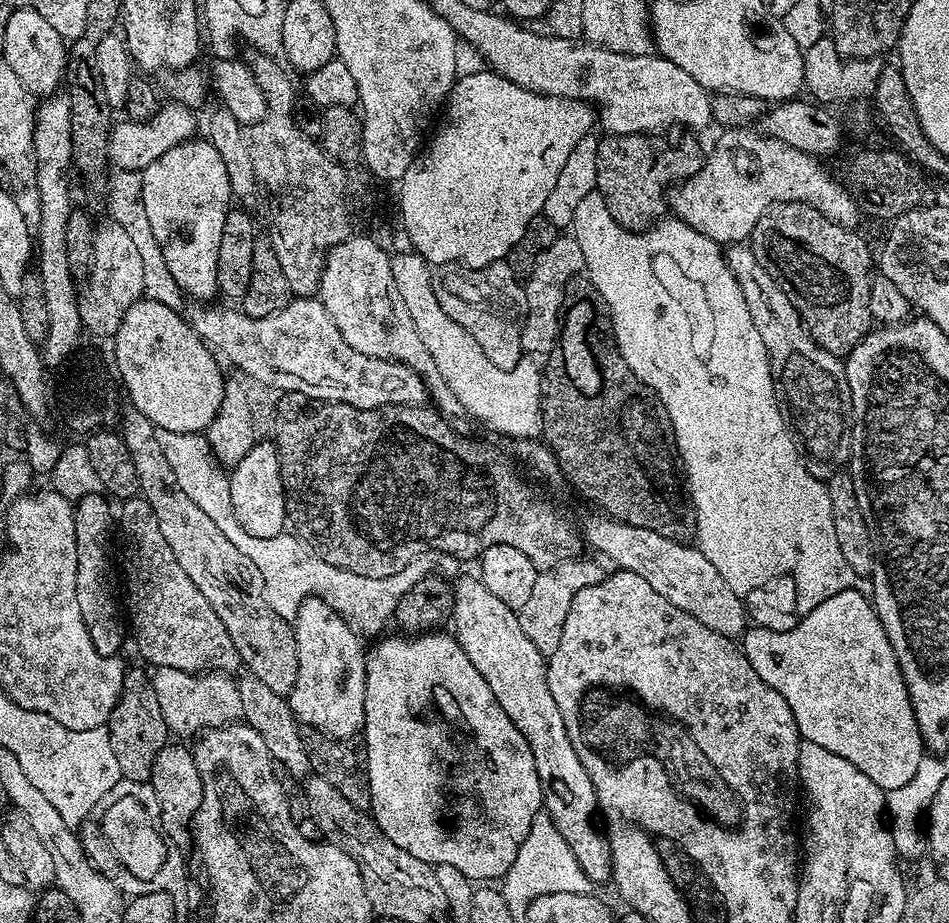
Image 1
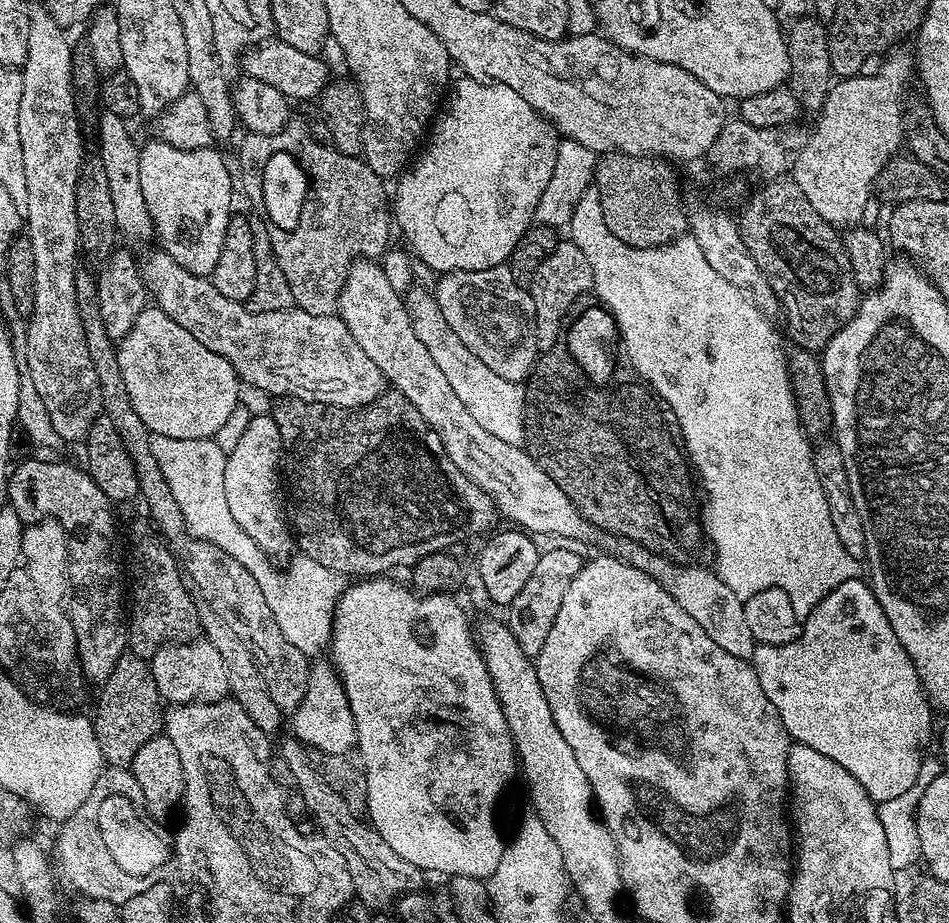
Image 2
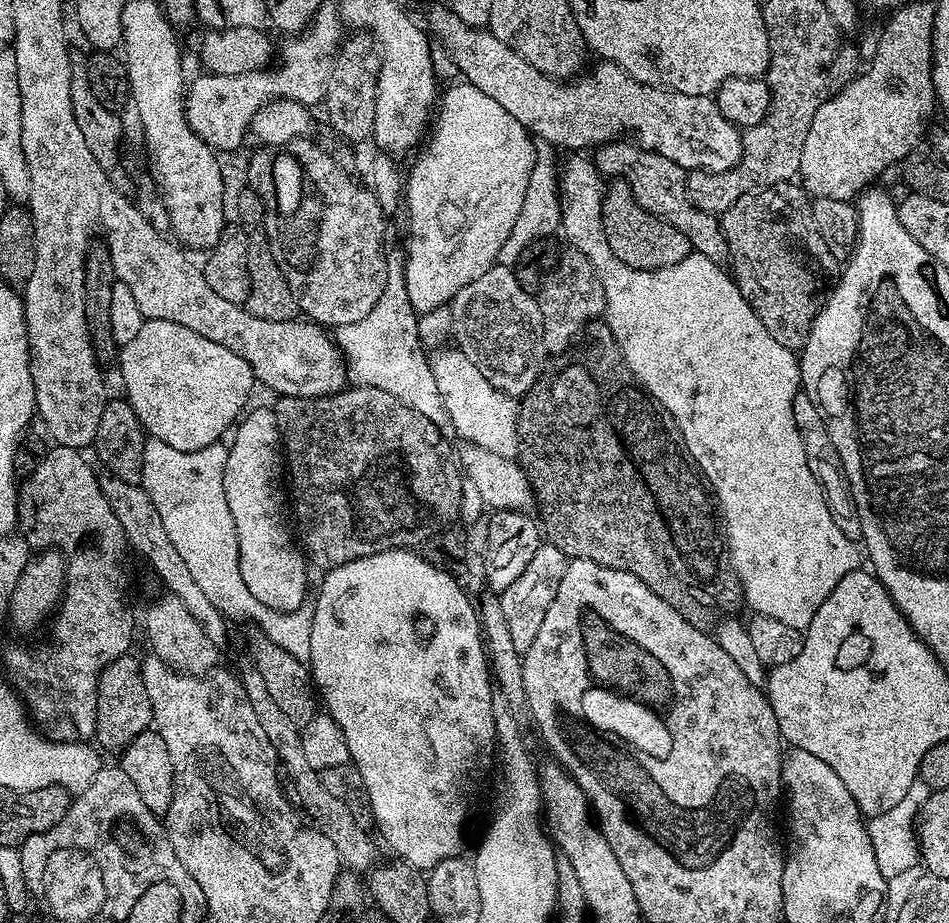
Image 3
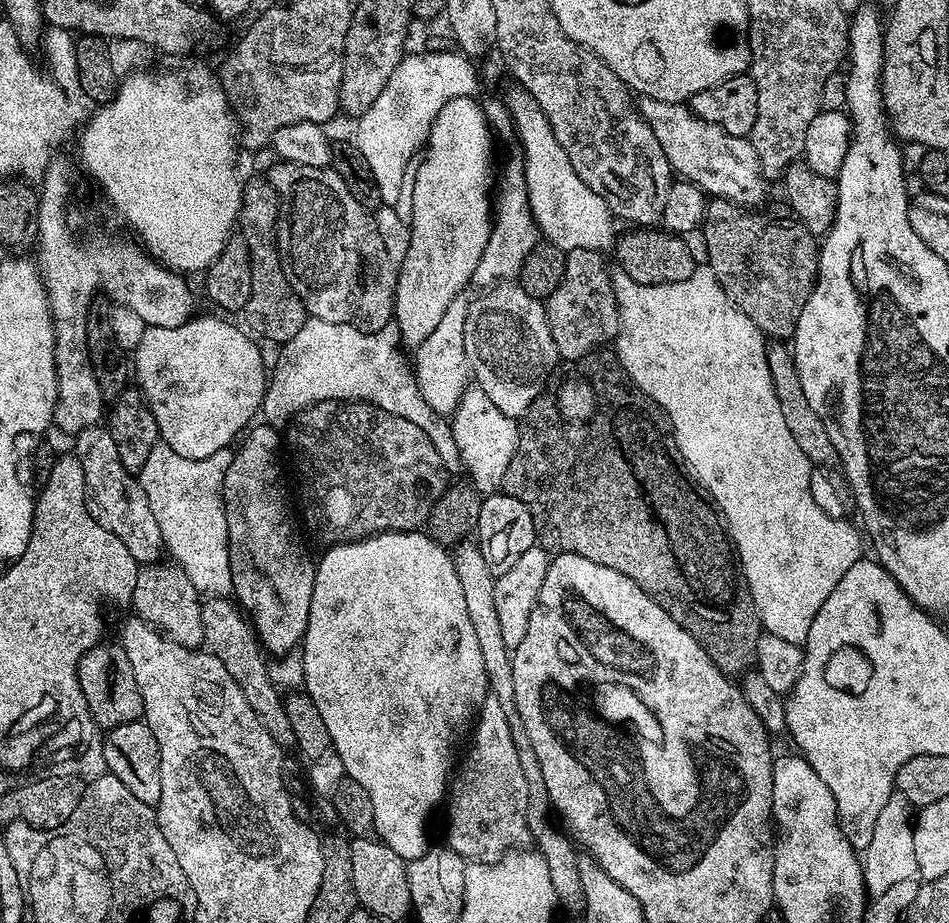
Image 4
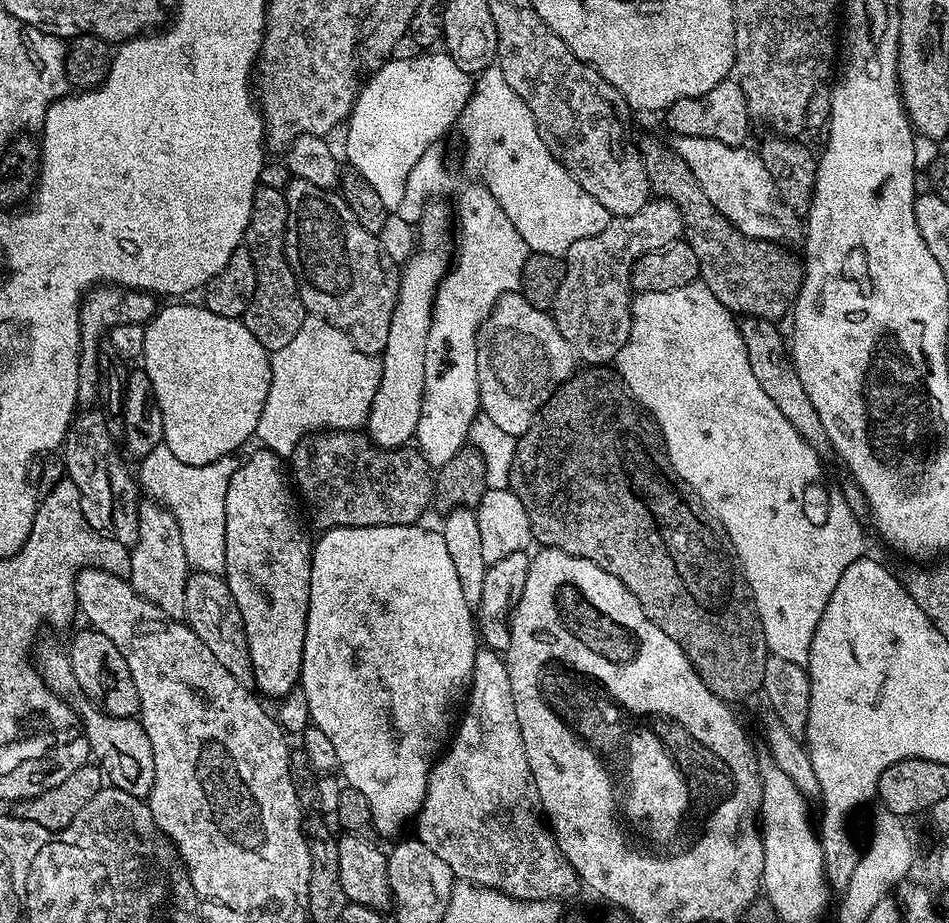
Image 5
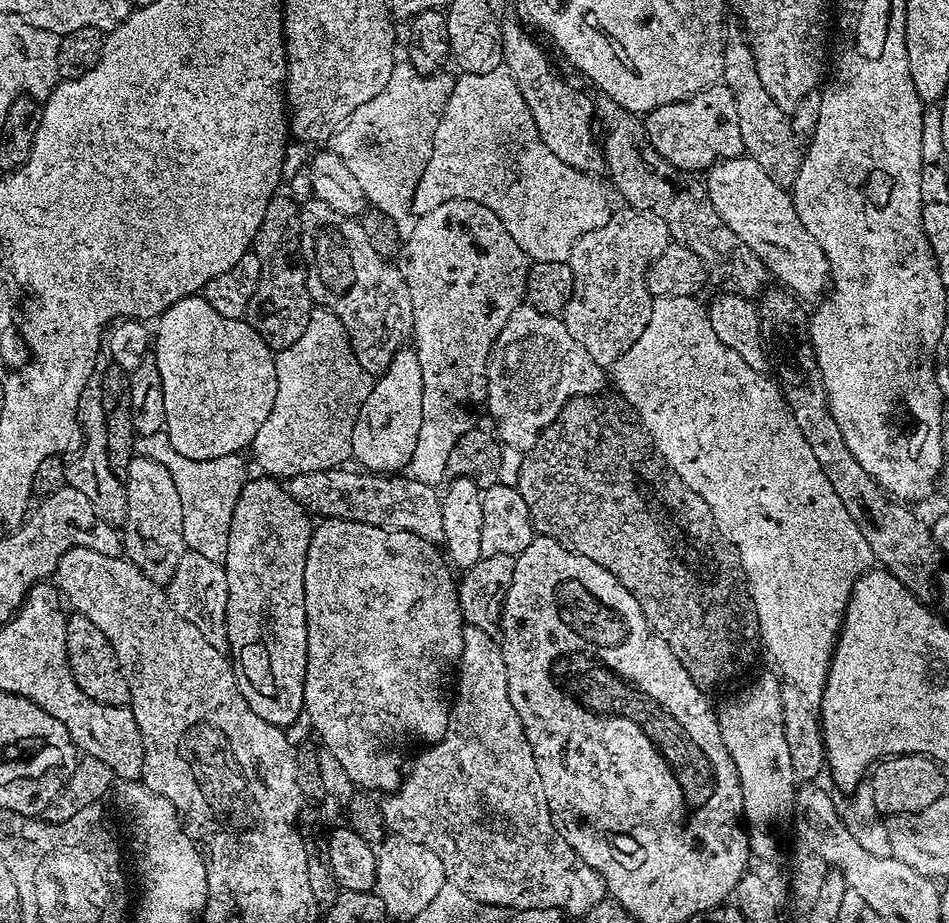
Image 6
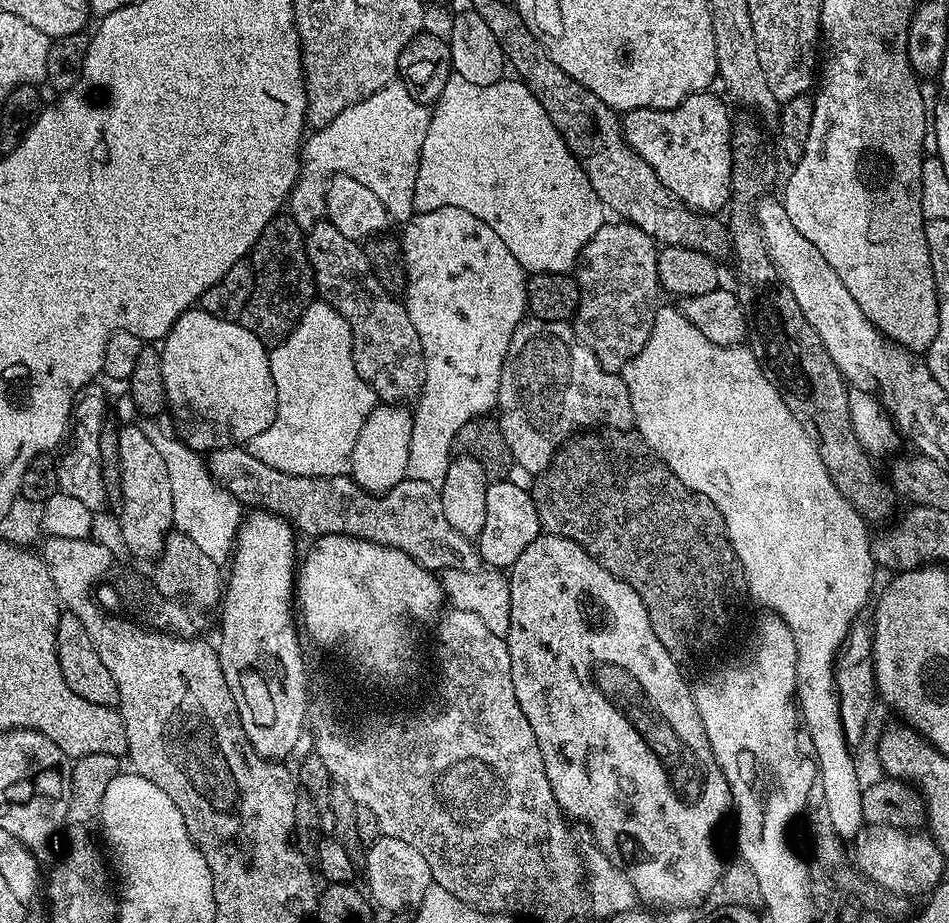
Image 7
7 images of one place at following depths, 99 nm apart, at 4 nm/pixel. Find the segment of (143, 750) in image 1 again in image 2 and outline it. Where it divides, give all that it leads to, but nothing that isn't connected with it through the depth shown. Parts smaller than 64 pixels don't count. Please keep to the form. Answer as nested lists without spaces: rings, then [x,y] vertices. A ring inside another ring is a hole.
[[[125,650],[122,658],[114,662],[110,678],[99,685],[98,692],[100,697],[96,700],[94,723],[105,765],[114,768],[131,765],[134,754],[138,754],[138,750],[142,750],[150,738],[161,735],[166,724],[166,708],[154,682],[151,663]]]

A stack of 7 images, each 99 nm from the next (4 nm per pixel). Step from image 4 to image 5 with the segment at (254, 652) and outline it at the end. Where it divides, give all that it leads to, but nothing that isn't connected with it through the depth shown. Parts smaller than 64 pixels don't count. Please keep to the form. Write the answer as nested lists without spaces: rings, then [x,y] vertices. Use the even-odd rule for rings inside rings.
[[[193,571],[186,582],[186,594],[188,596],[188,607],[185,608],[183,619],[188,627],[196,624],[194,634],[210,646],[210,654],[234,674],[239,684],[248,686],[253,683],[252,663],[250,662],[250,650],[244,633],[242,614],[236,608],[234,594],[230,594],[230,586],[223,575],[215,576],[209,572]]]

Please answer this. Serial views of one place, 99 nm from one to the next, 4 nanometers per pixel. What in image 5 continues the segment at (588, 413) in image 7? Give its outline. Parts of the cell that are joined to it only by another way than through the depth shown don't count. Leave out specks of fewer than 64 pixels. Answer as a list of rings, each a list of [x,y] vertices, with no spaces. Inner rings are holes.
[[[508,292],[498,298],[476,336],[483,415],[514,437],[531,420],[532,412],[548,396],[553,385],[571,372],[572,353],[549,323],[550,319],[545,309],[526,302],[520,292]]]

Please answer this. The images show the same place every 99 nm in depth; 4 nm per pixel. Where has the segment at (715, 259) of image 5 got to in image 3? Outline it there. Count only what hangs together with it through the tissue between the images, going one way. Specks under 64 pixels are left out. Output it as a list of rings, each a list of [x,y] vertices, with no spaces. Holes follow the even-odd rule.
[[[781,182],[746,194],[722,213],[720,229],[724,231],[728,243],[728,260],[732,264],[730,272],[736,281],[736,287],[758,314],[762,326],[770,330],[770,338],[782,342],[782,346],[787,348],[803,349],[814,318],[820,312],[820,305],[838,268],[834,251],[823,240],[812,217],[808,193],[799,183]]]

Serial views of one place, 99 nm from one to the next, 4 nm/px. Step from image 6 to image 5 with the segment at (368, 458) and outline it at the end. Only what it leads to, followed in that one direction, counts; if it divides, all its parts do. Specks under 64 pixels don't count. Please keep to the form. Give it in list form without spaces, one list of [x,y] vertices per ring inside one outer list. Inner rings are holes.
[[[432,202],[425,207],[418,225],[418,247],[403,265],[400,274],[398,302],[394,306],[394,318],[390,318],[390,334],[380,362],[380,385],[374,394],[374,402],[368,411],[366,435],[377,448],[403,448],[415,437],[418,418],[422,414],[422,394],[426,382],[426,338],[432,321],[432,303],[444,275],[450,271],[450,212],[442,205]]]

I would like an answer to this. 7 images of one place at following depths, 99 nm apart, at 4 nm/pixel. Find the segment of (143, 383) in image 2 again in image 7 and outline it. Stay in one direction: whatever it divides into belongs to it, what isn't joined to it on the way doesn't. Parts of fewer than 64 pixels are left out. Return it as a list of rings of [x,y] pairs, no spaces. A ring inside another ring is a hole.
[[[193,306],[177,318],[160,348],[167,407],[184,431],[184,443],[201,454],[208,454],[211,448],[247,445],[276,417],[278,390],[270,374],[269,349],[259,336],[243,330],[232,332],[235,328],[237,321],[214,318]]]

